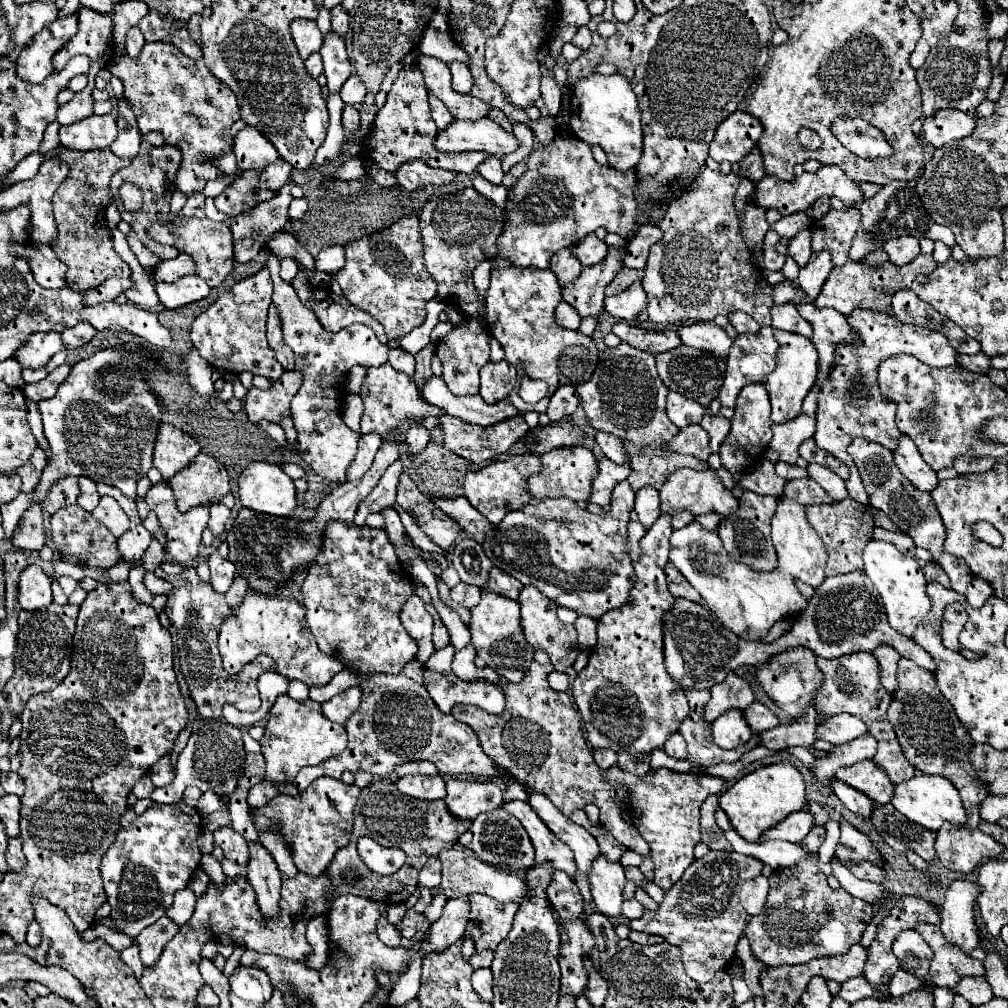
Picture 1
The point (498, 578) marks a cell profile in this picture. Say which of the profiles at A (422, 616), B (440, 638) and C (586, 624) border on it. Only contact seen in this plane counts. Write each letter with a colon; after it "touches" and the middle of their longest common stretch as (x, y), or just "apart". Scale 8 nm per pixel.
A: apart
B: apart
C: apart

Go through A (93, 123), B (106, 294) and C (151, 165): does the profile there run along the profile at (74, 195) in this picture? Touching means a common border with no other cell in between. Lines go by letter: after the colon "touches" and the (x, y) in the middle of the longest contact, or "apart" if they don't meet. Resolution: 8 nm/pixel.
A: touches (83, 151)
B: touches (105, 280)
C: touches (111, 177)

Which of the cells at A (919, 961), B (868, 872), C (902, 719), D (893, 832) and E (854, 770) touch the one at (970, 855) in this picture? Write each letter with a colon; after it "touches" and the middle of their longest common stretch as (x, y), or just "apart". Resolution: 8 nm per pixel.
A: apart
B: apart
C: touches (970, 828)
D: touches (934, 846)
E: apart

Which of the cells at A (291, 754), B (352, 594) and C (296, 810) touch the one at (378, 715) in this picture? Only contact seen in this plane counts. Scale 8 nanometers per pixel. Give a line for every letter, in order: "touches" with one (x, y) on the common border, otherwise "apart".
A: touches (324, 760)
B: touches (381, 672)
C: touches (319, 777)

